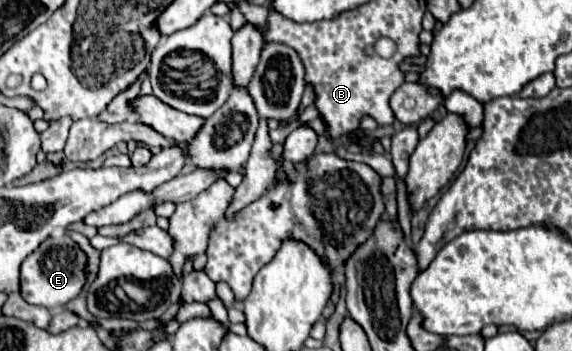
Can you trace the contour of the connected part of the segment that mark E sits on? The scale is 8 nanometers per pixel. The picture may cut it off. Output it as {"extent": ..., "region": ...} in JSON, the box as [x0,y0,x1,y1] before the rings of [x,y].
{"extent":[21,233,87,309],"region":[[[65,233],[61,237],[49,237],[37,251],[33,251],[21,265],[21,295],[31,305],[47,309],[63,307],[75,299],[87,281],[87,255],[85,251]]]}

